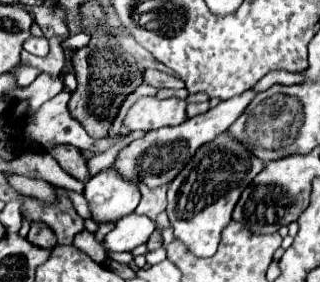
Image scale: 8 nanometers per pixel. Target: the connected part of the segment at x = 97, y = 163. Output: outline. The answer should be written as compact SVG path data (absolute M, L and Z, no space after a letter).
M144 131L131 132L123 141L113 145L110 149L102 153L95 154L95 156L87 161L90 177L93 177L102 170L106 170L112 167L114 161L116 160L116 157L118 156L118 153L124 147L126 147L126 145L136 139L142 138L145 134L146 132Z

